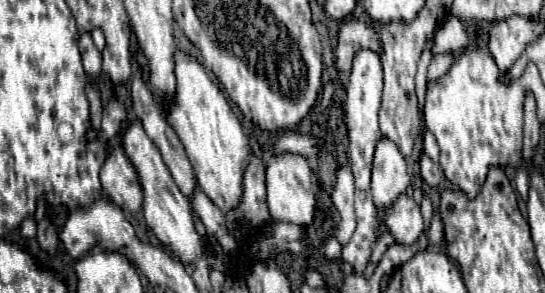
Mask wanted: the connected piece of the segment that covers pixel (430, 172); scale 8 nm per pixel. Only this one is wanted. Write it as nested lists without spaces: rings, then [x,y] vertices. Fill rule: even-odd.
[[[424,154],[422,160],[420,160],[420,176],[422,176],[422,180],[424,180],[428,186],[438,186],[440,176],[442,176],[442,170],[440,170],[440,166],[438,166],[436,162],[432,162],[432,160]]]

